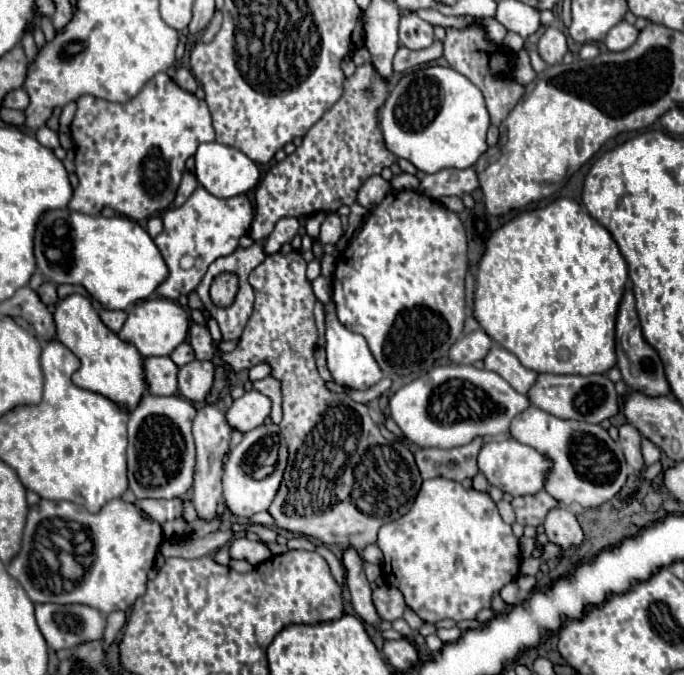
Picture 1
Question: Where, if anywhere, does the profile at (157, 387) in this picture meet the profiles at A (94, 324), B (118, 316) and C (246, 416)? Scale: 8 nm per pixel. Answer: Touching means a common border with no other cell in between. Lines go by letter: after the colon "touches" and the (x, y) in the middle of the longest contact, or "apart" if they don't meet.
A: touches (144, 374)
B: apart
C: apart

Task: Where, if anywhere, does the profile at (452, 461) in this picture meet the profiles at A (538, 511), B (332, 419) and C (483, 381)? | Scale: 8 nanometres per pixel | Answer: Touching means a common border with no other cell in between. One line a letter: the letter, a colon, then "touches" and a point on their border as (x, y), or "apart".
A: apart
B: touches (416, 464)
C: touches (450, 447)

